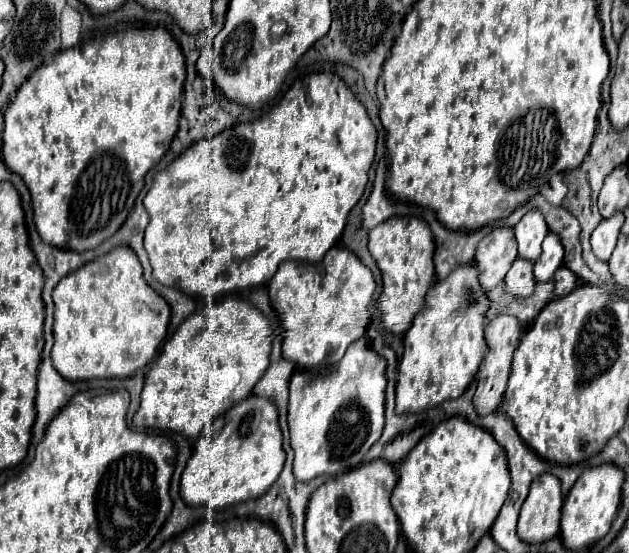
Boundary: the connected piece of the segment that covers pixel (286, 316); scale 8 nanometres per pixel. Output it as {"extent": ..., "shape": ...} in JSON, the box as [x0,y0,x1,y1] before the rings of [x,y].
{"extent":[270,247,376,369],"shape":[[[332,247],[320,263],[282,263],[274,279],[270,279],[270,301],[272,307],[280,312],[283,328],[282,355],[294,359],[298,369],[322,369],[338,363],[350,343],[366,333],[370,323],[368,305],[372,303],[376,281],[372,271],[346,247]]]}

